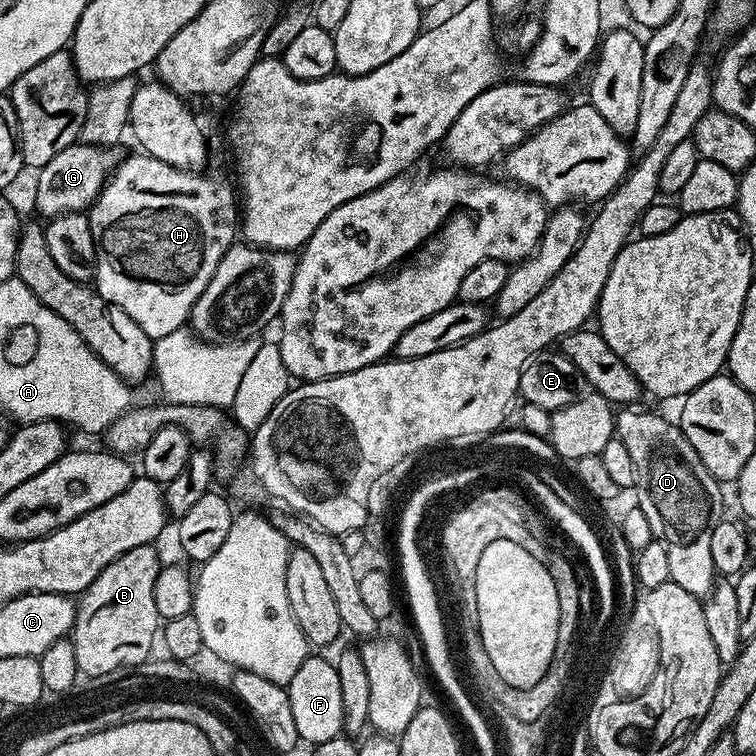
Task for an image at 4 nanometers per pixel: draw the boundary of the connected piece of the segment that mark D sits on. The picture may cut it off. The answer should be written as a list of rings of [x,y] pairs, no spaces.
[[[620,410],[615,413],[615,435],[622,442],[626,442],[626,450],[630,450],[630,458],[634,458],[636,471],[636,486],[634,495],[637,496],[638,506],[642,514],[646,514],[646,522],[650,522],[653,537],[663,540],[670,550],[669,581],[682,590],[690,590],[697,598],[704,598],[711,593],[718,580],[718,573],[714,566],[714,558],[710,556],[710,534],[714,534],[716,521],[721,519],[720,488],[721,481],[716,480],[702,466],[702,458],[698,458],[698,450],[690,446],[686,434],[679,423],[667,420],[664,416],[655,416],[652,412],[632,412],[636,410]]]

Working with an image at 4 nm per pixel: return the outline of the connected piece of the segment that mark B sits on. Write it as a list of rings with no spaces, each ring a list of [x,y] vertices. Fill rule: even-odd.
[[[147,544],[126,550],[126,554],[114,558],[114,562],[110,562],[110,566],[106,566],[79,597],[70,639],[74,646],[76,671],[81,677],[108,678],[121,670],[136,670],[151,654],[152,643],[155,640],[157,643],[162,628],[158,606],[154,606],[154,582],[162,561],[154,549],[152,544]]]

